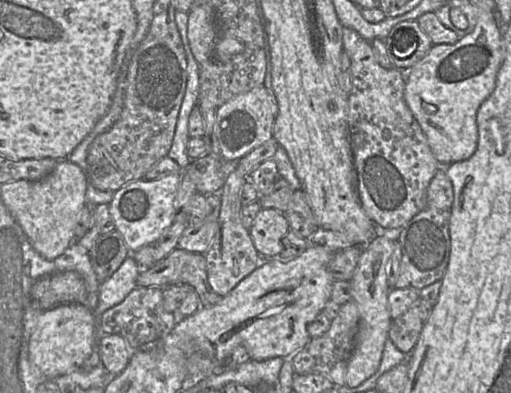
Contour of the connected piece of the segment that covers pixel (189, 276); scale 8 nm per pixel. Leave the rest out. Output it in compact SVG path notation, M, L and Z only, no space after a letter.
M190 254L182 268L177 284L188 284L199 295L201 306L211 306L223 297L212 292L207 282L206 260L200 254Z

